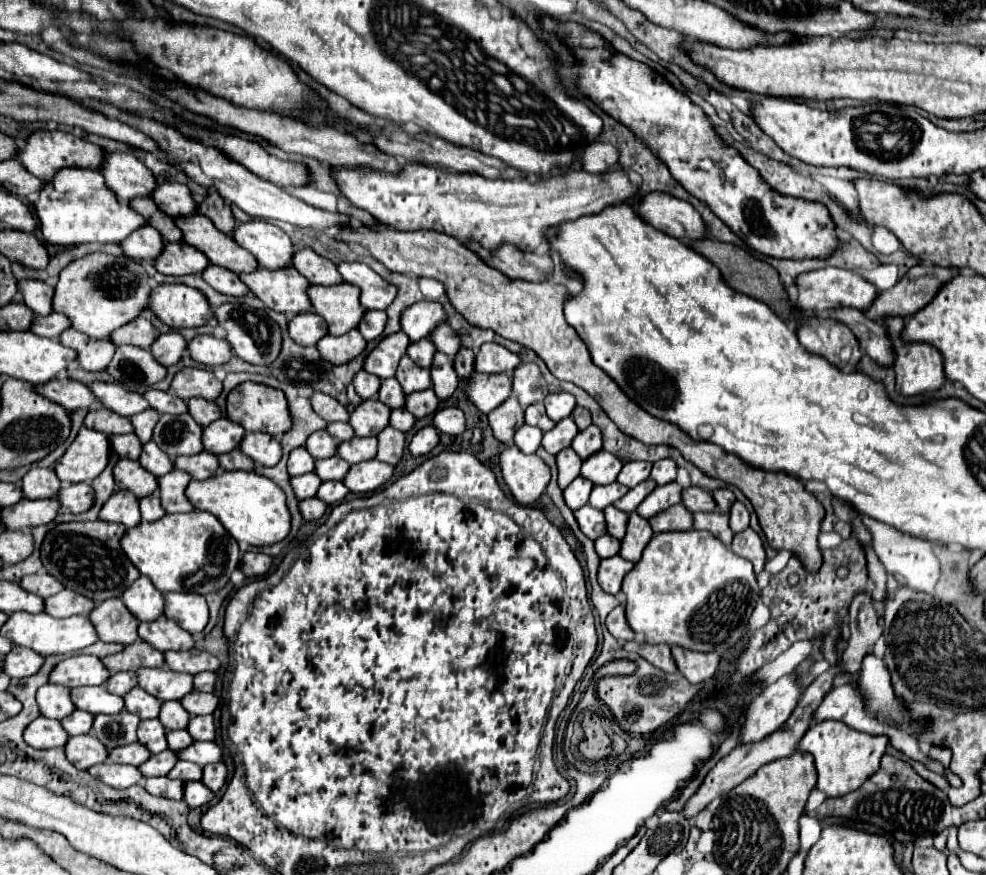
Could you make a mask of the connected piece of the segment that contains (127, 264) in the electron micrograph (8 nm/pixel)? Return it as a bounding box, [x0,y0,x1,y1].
[53,253,149,339]

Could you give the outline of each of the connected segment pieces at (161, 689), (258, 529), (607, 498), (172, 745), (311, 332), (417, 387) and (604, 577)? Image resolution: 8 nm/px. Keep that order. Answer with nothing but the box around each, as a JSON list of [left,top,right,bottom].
[[139,667,193,701],[187,471,291,547],[589,483,629,509],[167,731,193,751],[289,313,327,345],[395,357,431,395],[599,555,633,595]]

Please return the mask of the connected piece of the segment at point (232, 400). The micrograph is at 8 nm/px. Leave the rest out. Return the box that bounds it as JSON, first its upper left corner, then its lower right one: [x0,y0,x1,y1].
[227,383,291,439]

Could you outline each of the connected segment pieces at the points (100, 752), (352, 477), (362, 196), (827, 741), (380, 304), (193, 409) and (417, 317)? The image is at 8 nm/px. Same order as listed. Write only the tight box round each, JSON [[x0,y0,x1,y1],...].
[[65,735,109,769],[343,459,395,495],[333,163,639,251],[797,721,889,797],[337,263,397,311],[189,399,223,427],[401,301,447,343]]

